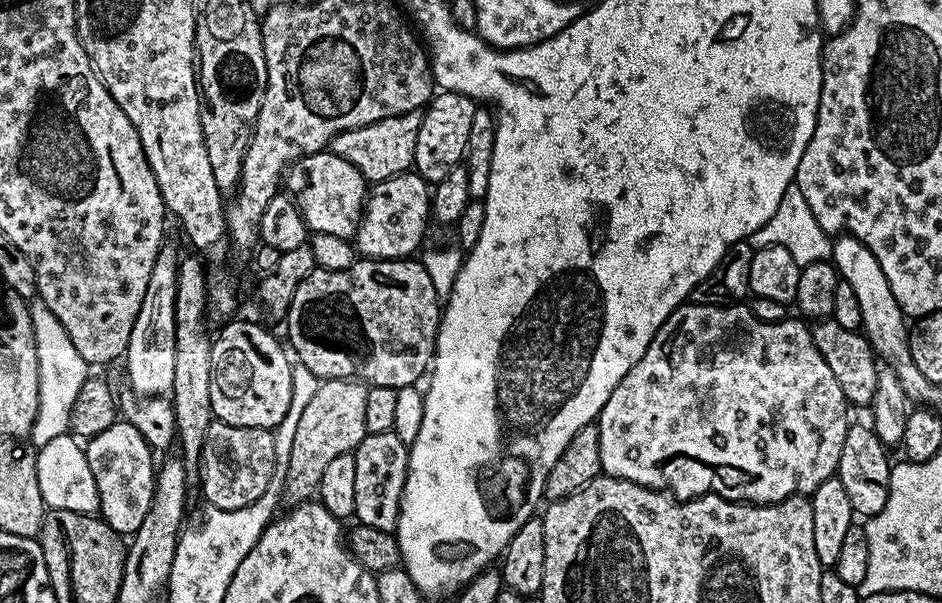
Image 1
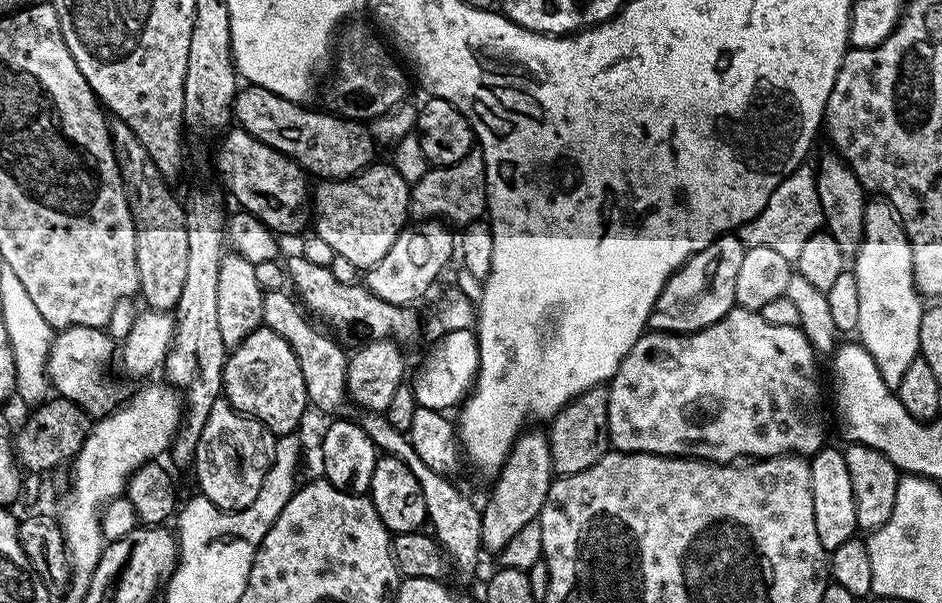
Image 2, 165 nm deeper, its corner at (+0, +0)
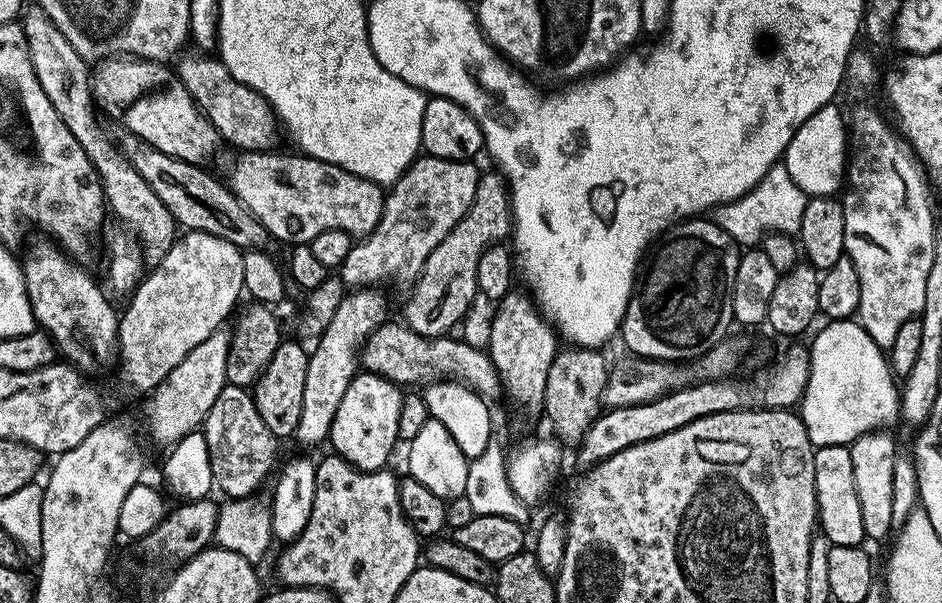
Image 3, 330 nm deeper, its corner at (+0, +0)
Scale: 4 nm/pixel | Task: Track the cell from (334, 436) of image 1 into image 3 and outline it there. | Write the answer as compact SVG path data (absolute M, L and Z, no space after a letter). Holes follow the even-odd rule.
M485 171L478 182L470 210L462 214L458 226L434 246L426 258L420 276L411 285L408 301L404 304L403 323L423 336L443 336L454 322L468 316L468 307L478 300L478 258L491 244L509 239L512 230L512 201L508 184L499 171Z

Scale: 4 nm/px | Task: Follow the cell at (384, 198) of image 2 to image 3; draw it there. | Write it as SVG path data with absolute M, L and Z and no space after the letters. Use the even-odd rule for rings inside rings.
M280 151L240 152L228 176L226 175L226 183L232 189L232 193L244 203L250 214L254 214L254 218L258 218L258 222L262 222L273 241L285 240L288 246L311 244L314 238L318 238L318 234L326 230L342 230L354 238L363 238L372 233L374 226L378 226L386 195L381 185L313 156L291 156L288 152Z

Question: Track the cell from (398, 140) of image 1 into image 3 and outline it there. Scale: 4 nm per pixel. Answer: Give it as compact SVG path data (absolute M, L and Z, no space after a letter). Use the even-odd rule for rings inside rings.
M208 54L195 55L179 57L178 75L196 105L218 130L221 141L225 145L233 144L240 152L266 152L275 149L276 139L282 136L282 128L276 119L275 110L268 105L268 100L250 86L238 82L238 78L234 78L218 58Z

